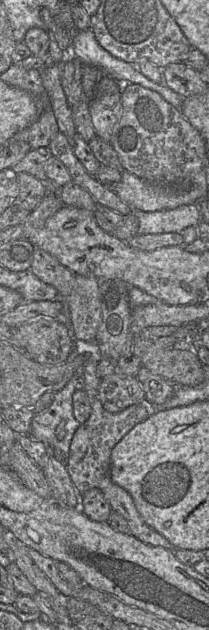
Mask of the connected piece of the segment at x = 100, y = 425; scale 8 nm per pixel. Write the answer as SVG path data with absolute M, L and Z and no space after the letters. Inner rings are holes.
M93 352L84 362L81 376L84 377L84 390L91 405L91 415L74 433L69 454L65 461L70 478L80 495L92 488L102 491L113 511L121 514L128 522L130 534L144 543L161 546L174 552L174 547L162 534L150 527L138 512L132 496L111 480L111 452L113 447L138 423L143 422L156 411L157 407L146 399L133 404L121 412L110 413L103 408L99 399L101 378L97 374L97 363L101 358Z

